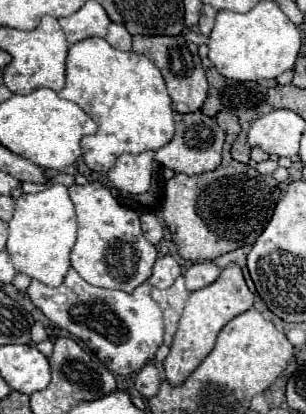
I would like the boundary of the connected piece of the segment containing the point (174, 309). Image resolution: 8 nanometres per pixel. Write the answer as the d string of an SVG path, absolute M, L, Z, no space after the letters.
M178 276L176 282L170 288L166 288L166 290L152 288L152 298L164 310L164 326L166 326L164 344L166 346L172 344L174 332L176 332L176 326L178 326L178 318L180 318L180 314L184 310L184 304L188 300L188 294L190 292L184 286L184 276Z

